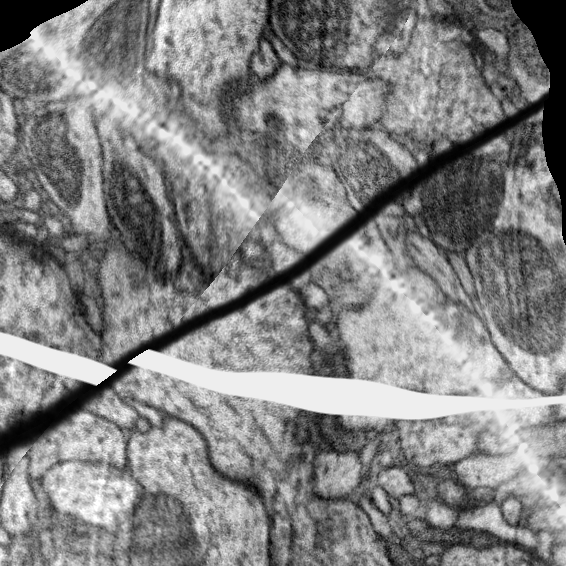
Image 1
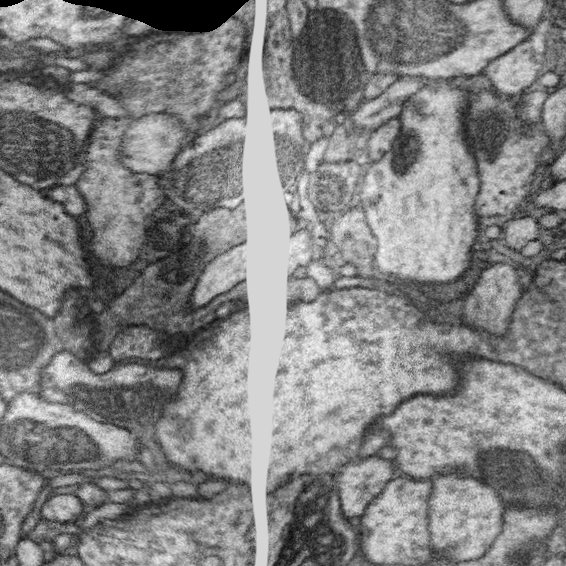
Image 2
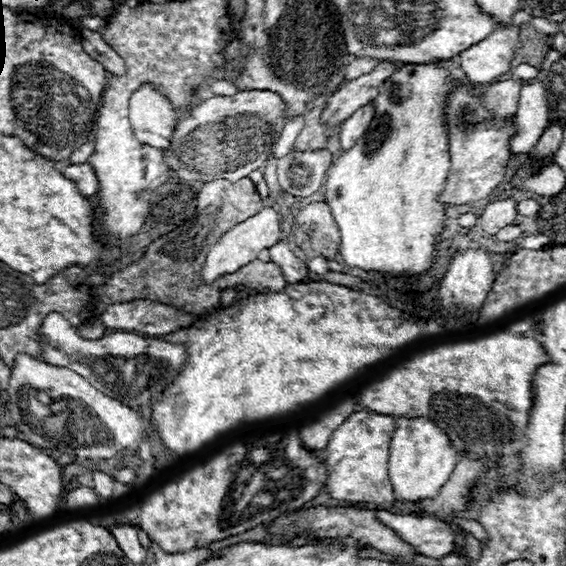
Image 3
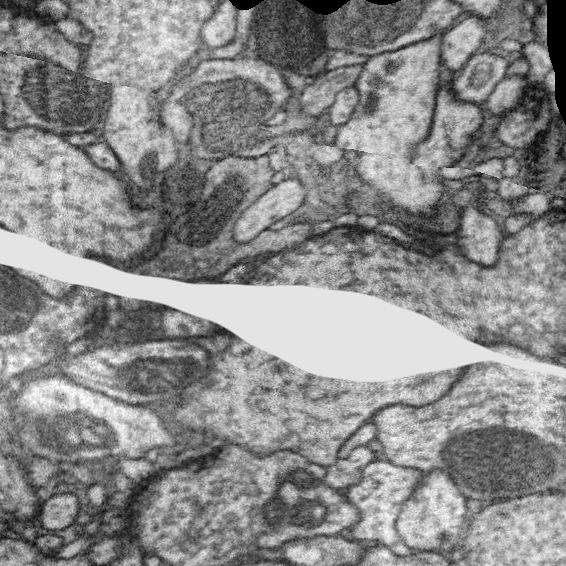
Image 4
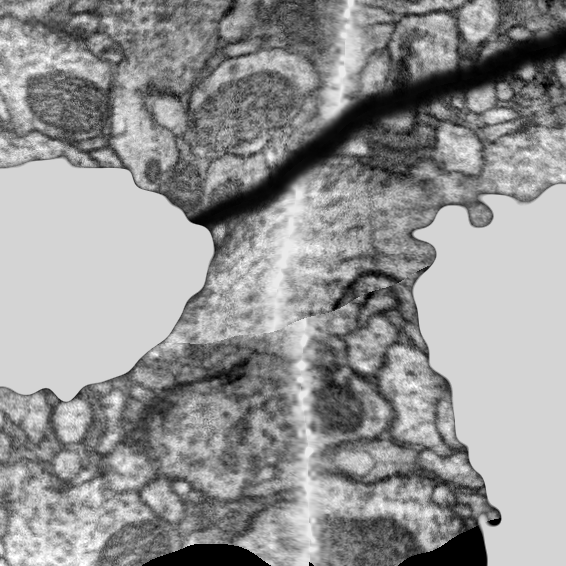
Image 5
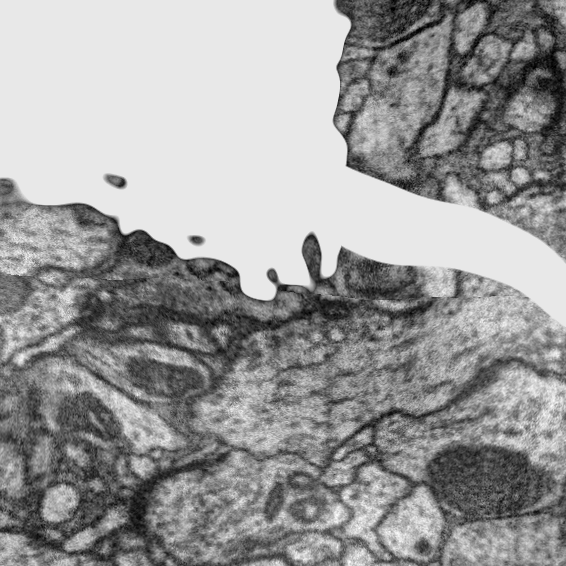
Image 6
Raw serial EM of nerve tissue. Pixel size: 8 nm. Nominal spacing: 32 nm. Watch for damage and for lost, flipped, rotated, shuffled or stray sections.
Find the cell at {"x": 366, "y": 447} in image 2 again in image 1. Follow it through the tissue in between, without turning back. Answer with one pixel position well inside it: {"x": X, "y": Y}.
{"x": 155, "y": 418}

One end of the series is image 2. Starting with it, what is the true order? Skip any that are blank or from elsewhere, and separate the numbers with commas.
2, 3, 1, 5, 4, 6

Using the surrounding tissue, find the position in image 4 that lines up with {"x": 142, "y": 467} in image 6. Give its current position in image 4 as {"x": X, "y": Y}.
{"x": 137, "y": 470}

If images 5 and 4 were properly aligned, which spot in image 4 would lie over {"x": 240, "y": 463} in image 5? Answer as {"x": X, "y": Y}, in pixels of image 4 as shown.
{"x": 203, "y": 541}

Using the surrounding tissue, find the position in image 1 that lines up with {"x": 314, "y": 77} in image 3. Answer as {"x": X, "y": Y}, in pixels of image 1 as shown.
{"x": 436, "y": 214}

